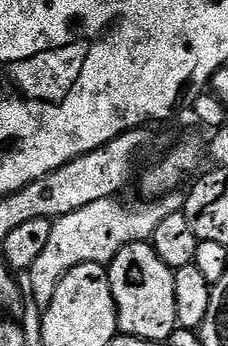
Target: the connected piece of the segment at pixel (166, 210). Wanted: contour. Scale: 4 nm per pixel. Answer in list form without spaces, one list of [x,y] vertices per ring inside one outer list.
[[[179,189],[169,191],[166,195],[159,195],[151,198],[146,203],[121,203],[121,198],[115,197],[105,199],[104,201],[92,201],[92,205],[84,205],[84,209],[76,209],[76,213],[68,213],[61,215],[59,219],[52,222],[52,233],[48,236],[48,246],[40,252],[40,257],[31,265],[28,278],[30,278],[30,291],[28,287],[28,295],[32,300],[33,306],[46,308],[52,301],[53,295],[56,293],[56,285],[60,285],[60,281],[69,271],[76,269],[76,265],[84,265],[85,263],[100,263],[109,265],[116,257],[116,253],[120,253],[120,249],[124,249],[130,243],[145,243],[153,240],[156,229],[160,226],[160,221],[172,217],[172,213],[180,213],[186,209],[185,190]]]

